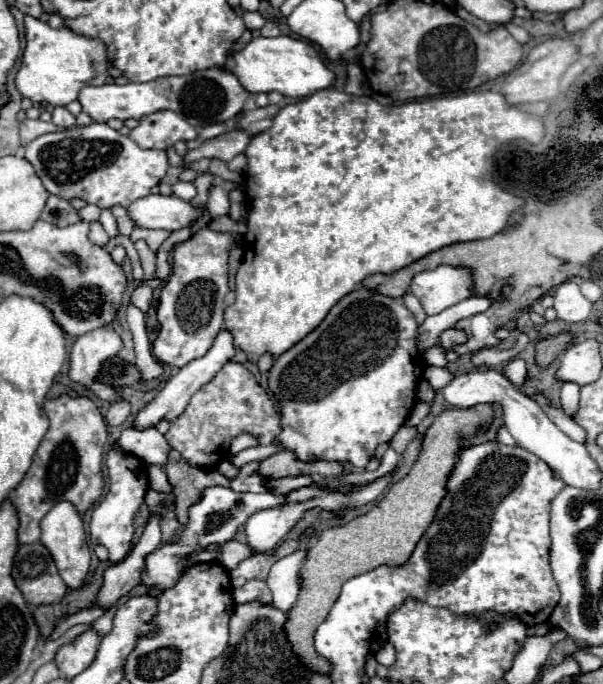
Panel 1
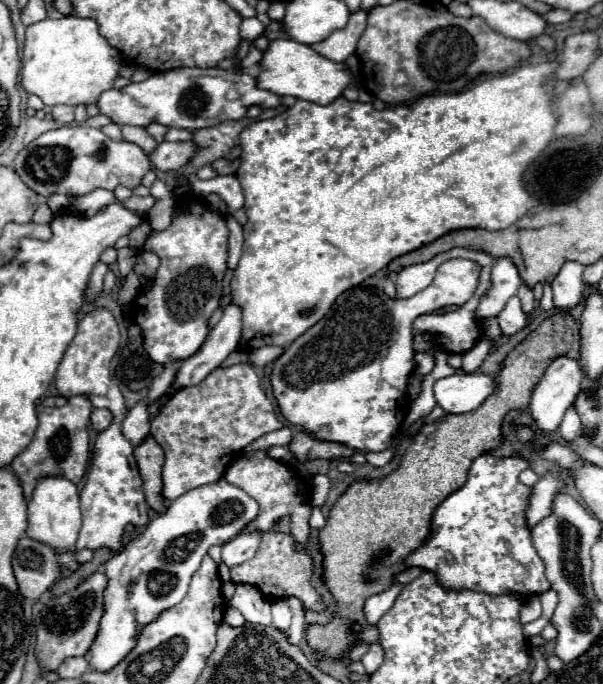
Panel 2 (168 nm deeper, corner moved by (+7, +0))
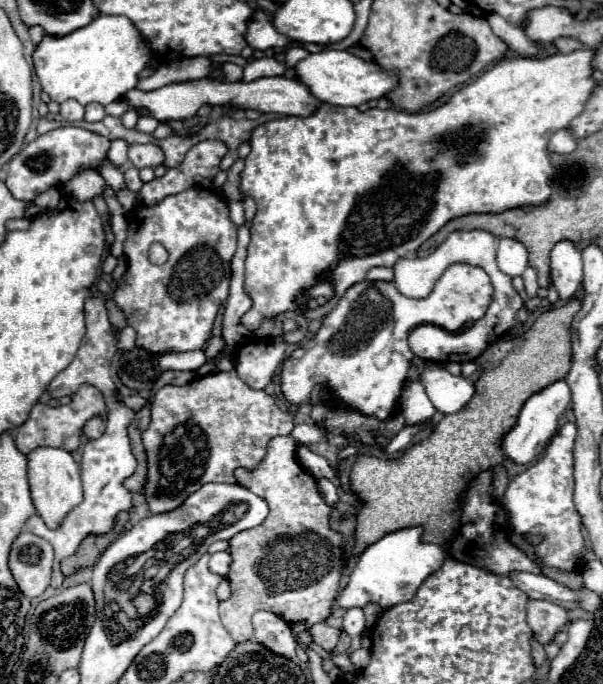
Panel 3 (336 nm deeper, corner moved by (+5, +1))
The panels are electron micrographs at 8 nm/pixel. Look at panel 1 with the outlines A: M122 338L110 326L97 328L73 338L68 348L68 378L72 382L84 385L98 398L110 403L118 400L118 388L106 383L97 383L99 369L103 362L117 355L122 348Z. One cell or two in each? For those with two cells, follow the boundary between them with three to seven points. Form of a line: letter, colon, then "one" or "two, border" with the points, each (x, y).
A: one

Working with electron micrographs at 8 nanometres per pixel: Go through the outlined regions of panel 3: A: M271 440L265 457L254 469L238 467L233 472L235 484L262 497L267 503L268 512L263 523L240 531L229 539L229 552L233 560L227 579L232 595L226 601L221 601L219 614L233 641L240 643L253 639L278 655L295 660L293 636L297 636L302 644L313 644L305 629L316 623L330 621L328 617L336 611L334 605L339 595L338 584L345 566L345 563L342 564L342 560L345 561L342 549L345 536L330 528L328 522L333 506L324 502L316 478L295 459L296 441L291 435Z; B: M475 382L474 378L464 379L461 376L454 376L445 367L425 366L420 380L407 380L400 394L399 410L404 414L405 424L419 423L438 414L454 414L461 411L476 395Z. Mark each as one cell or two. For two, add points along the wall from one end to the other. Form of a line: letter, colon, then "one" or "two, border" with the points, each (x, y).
A: two, border (294, 634), (277, 614), (261, 609), (251, 617), (252, 638)
B: two, border (419, 380), (425, 388), (427, 398), (438, 413)

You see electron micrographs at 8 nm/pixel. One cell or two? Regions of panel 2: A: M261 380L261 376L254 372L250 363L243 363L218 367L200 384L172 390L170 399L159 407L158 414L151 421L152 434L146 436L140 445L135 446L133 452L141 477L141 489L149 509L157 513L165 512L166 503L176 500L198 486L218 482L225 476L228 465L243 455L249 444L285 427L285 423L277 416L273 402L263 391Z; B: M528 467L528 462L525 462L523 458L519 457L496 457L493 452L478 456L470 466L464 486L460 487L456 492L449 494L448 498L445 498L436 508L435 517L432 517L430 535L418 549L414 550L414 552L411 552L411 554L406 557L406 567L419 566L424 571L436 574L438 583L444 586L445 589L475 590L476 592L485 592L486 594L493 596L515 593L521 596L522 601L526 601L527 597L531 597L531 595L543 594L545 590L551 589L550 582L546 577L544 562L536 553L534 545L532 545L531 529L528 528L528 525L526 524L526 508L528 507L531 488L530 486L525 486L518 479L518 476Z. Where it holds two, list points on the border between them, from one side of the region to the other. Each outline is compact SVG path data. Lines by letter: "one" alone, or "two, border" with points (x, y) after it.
A: two, border (152, 434), (163, 452), (161, 496), (166, 502)
B: one

